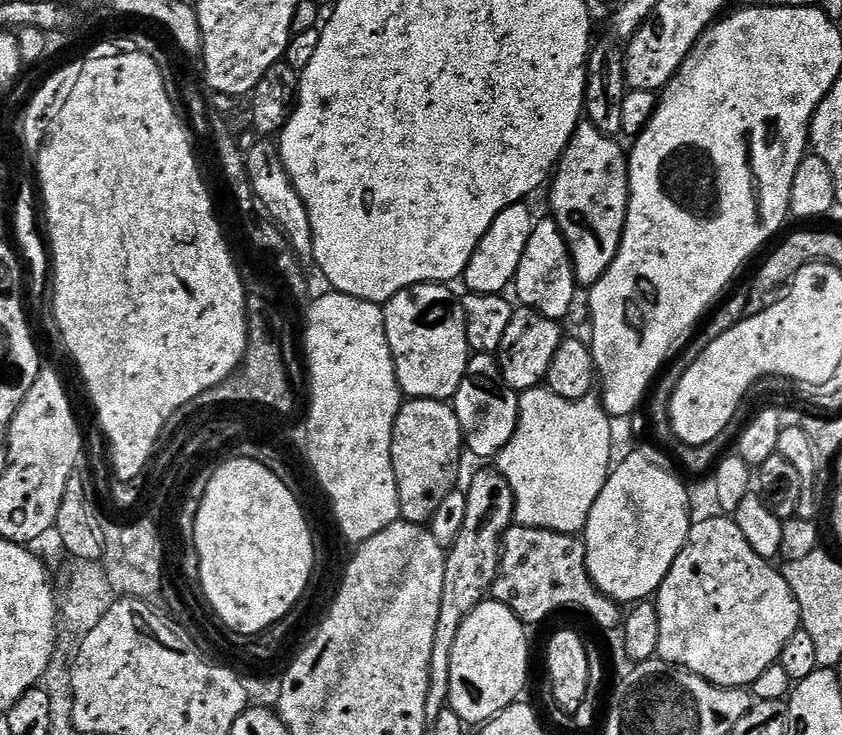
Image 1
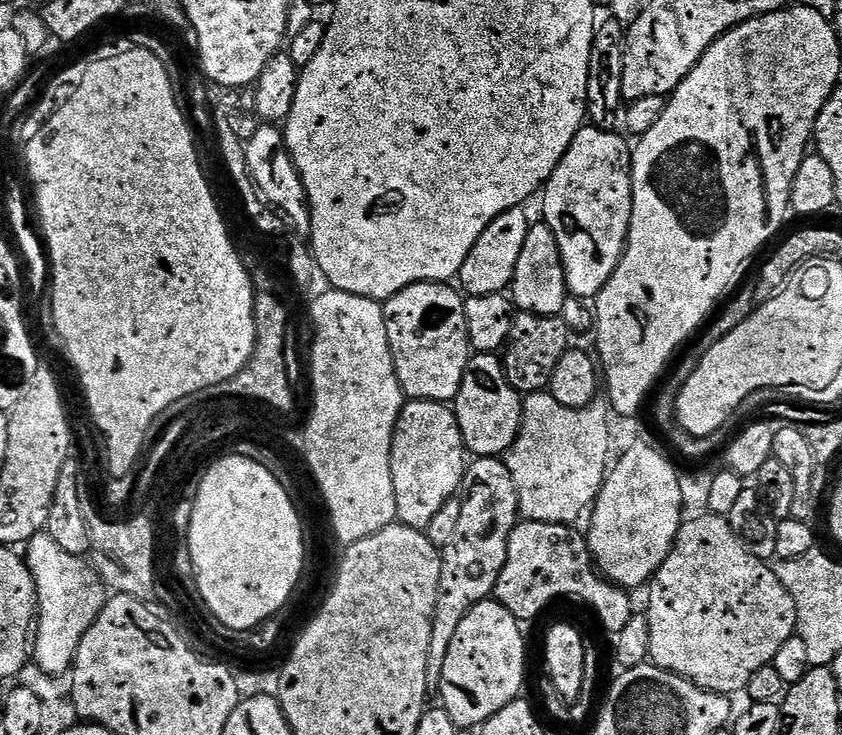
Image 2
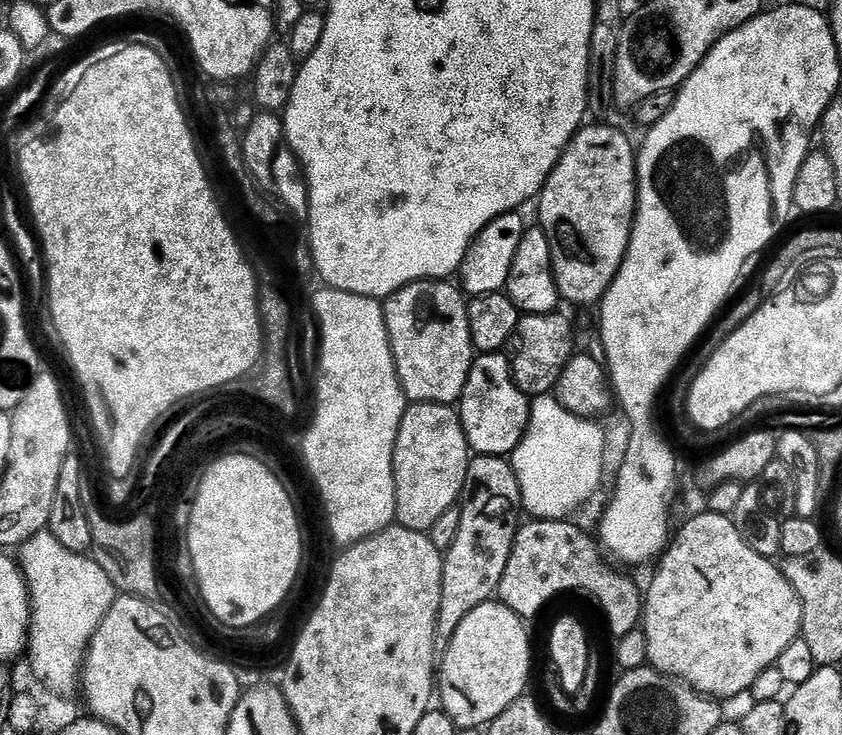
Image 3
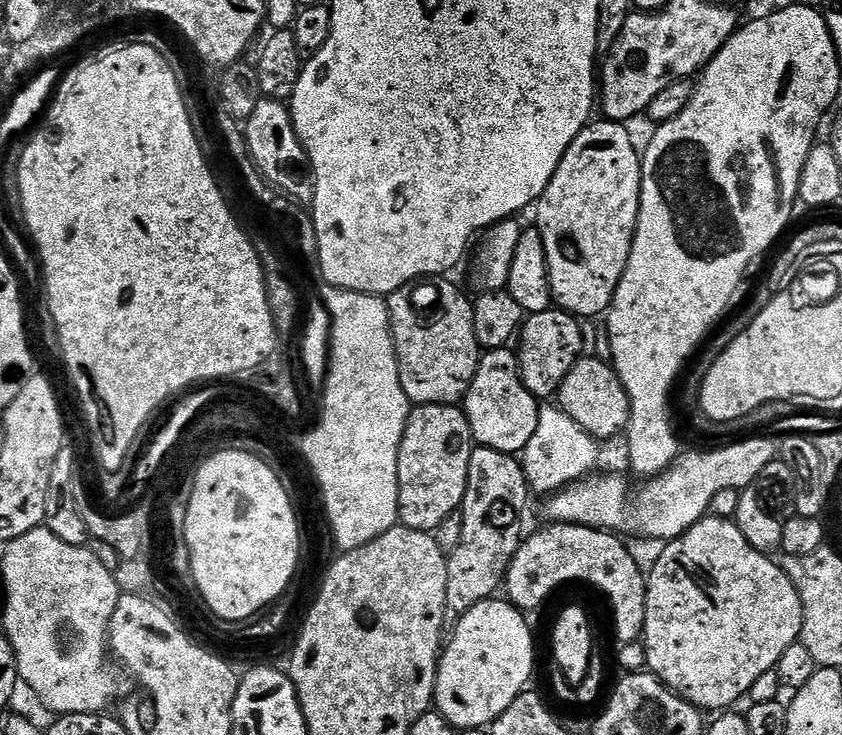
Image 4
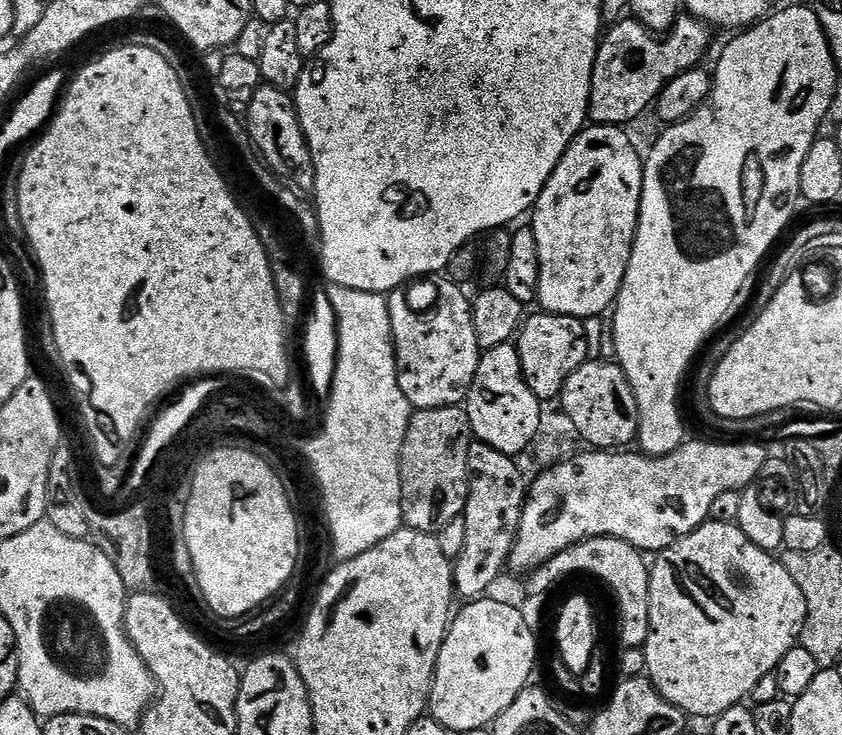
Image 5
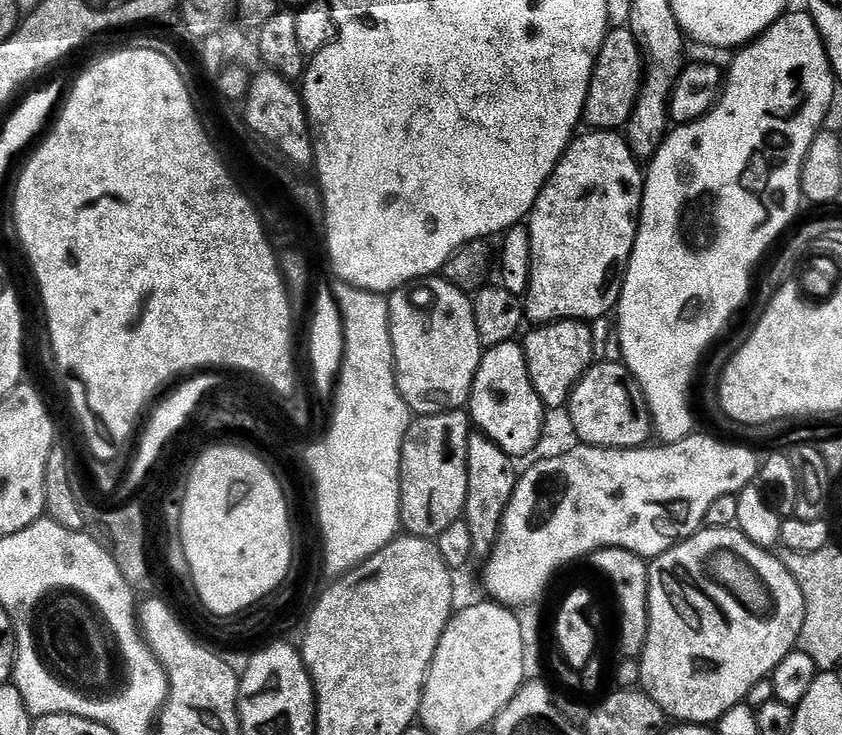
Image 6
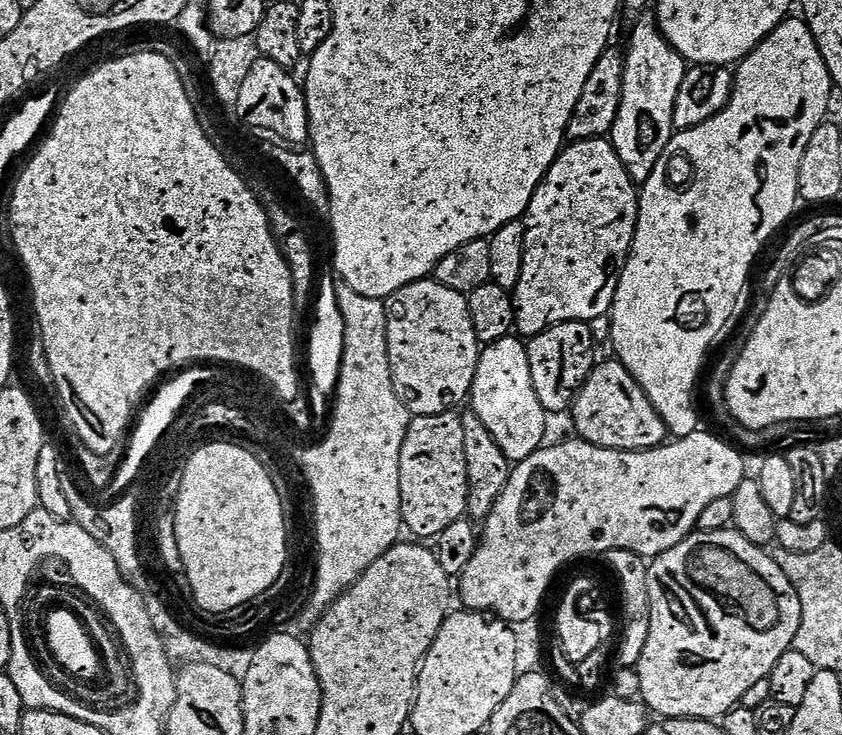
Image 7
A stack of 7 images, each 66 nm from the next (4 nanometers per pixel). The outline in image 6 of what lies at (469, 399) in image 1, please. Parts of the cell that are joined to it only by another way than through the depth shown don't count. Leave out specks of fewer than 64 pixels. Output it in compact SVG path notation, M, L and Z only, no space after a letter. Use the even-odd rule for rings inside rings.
M507 340L487 349L481 355L478 374L474 378L472 398L466 405L470 420L483 435L493 440L508 456L519 458L535 453L543 432L546 409L538 398L528 373L523 347L516 340Z

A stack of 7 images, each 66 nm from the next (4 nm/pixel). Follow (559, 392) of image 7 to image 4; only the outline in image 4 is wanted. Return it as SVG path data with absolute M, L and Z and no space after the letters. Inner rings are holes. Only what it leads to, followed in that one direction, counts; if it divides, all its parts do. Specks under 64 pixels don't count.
M555 306L547 308L544 312L533 312L525 319L518 333L520 380L537 401L544 402L555 397L560 391L566 374L570 374L576 361L581 359L583 352L580 351L584 348L584 332L580 329L580 324L581 321L572 313Z

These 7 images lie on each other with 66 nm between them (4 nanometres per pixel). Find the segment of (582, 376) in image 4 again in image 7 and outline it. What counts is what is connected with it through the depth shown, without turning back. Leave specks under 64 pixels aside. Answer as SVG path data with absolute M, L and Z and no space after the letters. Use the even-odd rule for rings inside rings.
M611 358L605 362L597 363L588 375L584 387L576 396L576 403L570 409L571 416L576 420L576 433L579 439L590 442L594 446L603 448L616 448L620 452L645 452L648 448L659 448L669 439L670 433L663 417L654 406L648 395L642 390L642 386L630 374L626 365L619 359Z

